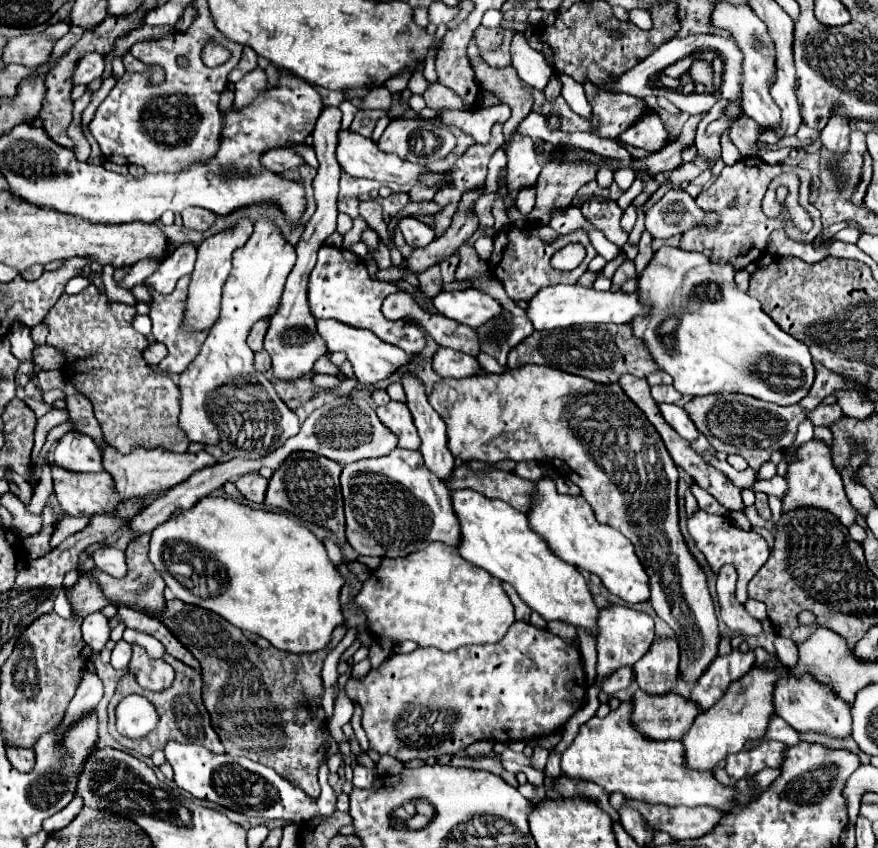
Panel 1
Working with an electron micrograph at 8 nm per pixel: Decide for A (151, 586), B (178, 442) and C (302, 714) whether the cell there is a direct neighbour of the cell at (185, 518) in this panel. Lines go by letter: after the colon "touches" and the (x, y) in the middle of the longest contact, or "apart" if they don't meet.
A: touches (153, 563)
B: apart
C: touches (210, 611)

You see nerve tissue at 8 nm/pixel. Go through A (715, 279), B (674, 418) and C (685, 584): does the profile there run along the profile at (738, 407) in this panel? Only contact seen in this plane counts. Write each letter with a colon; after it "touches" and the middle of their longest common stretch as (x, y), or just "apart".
A: touches (748, 395)
B: touches (691, 420)
C: apart

